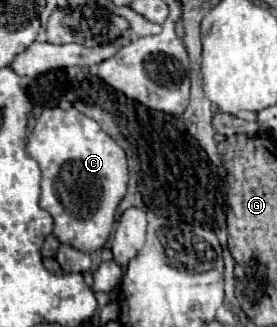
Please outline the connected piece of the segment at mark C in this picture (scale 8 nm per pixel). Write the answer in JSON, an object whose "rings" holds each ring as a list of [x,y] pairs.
{"rings":[[[66,98],[57,107],[43,108],[42,113],[27,139],[27,155],[39,163],[43,173],[39,205],[53,217],[53,235],[59,243],[87,253],[99,251],[109,239],[117,205],[127,193],[126,153],[97,121],[79,113]]]}

